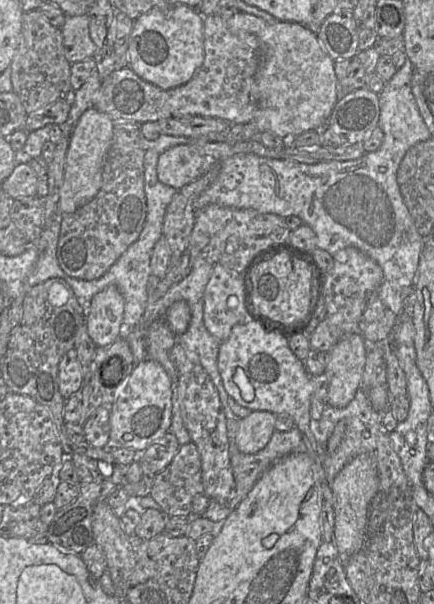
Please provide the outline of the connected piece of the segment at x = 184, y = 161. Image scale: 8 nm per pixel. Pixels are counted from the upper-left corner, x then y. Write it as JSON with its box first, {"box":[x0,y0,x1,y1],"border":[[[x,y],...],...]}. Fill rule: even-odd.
{"box":[157,144,206,190],"border":[[[181,144],[164,151],[158,159],[157,175],[164,185],[180,190],[205,172],[206,157],[192,144]]]}

